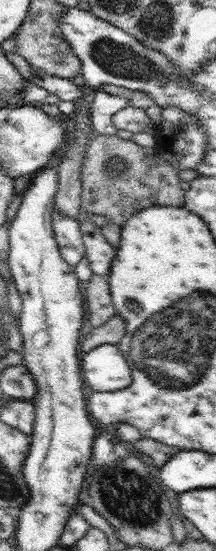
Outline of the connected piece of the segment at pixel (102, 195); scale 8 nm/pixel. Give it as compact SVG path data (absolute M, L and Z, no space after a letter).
M98 134L88 140L82 164L81 210L106 216L120 229L141 209L150 206L185 206L186 191L181 187L178 170L154 147L138 145L116 134Z

